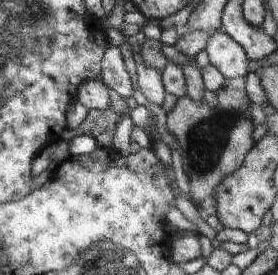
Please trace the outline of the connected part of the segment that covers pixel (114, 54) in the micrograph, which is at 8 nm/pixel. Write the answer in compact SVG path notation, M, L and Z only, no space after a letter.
M111 46L111 49L107 49L103 62L103 80L111 90L120 93L126 100L133 97L135 83L125 65L125 57L120 46Z

